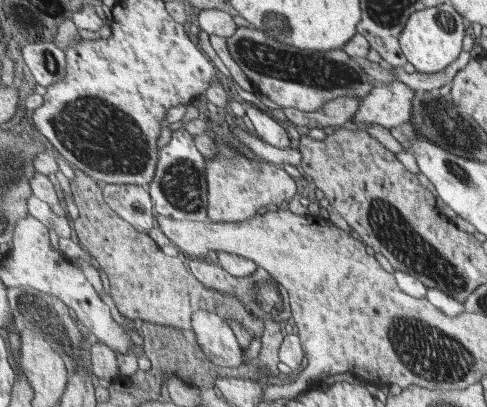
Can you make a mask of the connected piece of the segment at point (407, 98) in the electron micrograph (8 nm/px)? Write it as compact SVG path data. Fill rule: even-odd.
M396 80L393 83L380 83L371 95L363 99L356 119L351 121L354 128L362 123L378 123L388 129L404 127L411 117L411 101L416 90Z

